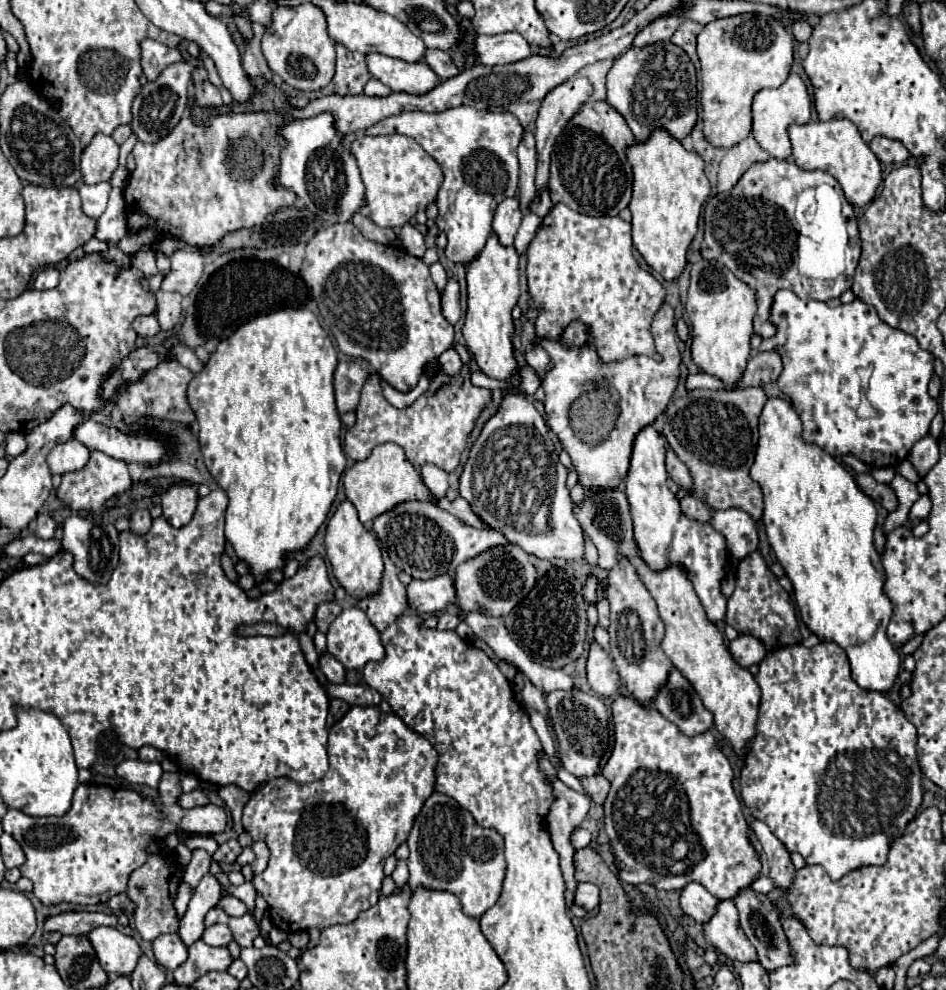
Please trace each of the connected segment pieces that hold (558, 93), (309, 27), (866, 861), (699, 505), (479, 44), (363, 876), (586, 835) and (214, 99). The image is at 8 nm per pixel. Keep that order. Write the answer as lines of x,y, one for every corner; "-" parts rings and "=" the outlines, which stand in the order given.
572,77
566,83
554,87
544,99
542,99
542,107
536,119
536,151
538,151
538,169
536,169
536,189
542,189
548,183
548,169
550,169
550,155
554,149
554,143
558,139
558,135
562,133
562,129
566,127
566,123
578,113
578,107
582,107
582,103
588,101
588,97
592,95
592,85
586,77
=
302,3
298,7
278,5
272,11
272,23
266,27
262,37
262,53
270,69
296,89
318,91
326,87
334,77
334,41
328,37
322,9
314,3
=
818,643
812,649
806,649
804,645
792,645
784,649
776,649
768,653
762,663
760,671
754,677
762,689
762,701
760,701
760,717
756,723
756,737
752,741
752,751
746,757
746,765
740,775
740,789
742,789
742,799
750,813
764,821
770,831
786,845
788,851
800,853
808,865
822,865
826,873
830,875
832,881
842,879
850,871
856,871
858,867
868,867
868,865
882,865
888,859
890,843
902,835
910,819
914,819
920,811
922,805
922,771
918,767
916,759
916,727
906,719
900,707
896,707
886,695
882,693
872,693
864,691
858,687
858,683
852,679
850,673
850,663
846,653
836,645
836,643
=
686,495
684,499
680,499
680,509
684,515
688,515
690,519
696,521
710,521
712,519
712,511
704,501
698,501
694,495
=
514,31
500,35
478,35
474,41
474,57
484,65
508,65
530,55
530,45
=
374,705
350,707
350,711
330,727
328,759
330,769
326,777
304,785
302,797
298,797
298,785
294,781
274,779
244,803
244,831
250,833
254,841
264,841
270,849
268,867
254,877
254,887
270,905
268,911
274,927
286,933
352,923
362,911
374,907
380,899
386,857
408,839
414,817
434,791
434,747
406,727
398,715
384,713
=
576,829
574,831
574,835
572,835
572,845
576,847
576,849
584,849
584,847
588,847
592,843
592,833
590,831
586,831
586,829
=
204,81
196,87
196,103
200,107
220,107
222,105
222,97
220,97
220,89
216,85
212,85
210,81

